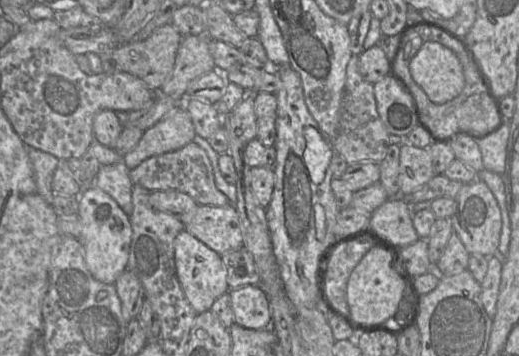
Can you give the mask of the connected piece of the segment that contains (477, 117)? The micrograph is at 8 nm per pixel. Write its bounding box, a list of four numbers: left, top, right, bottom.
[395,31,502,141]

